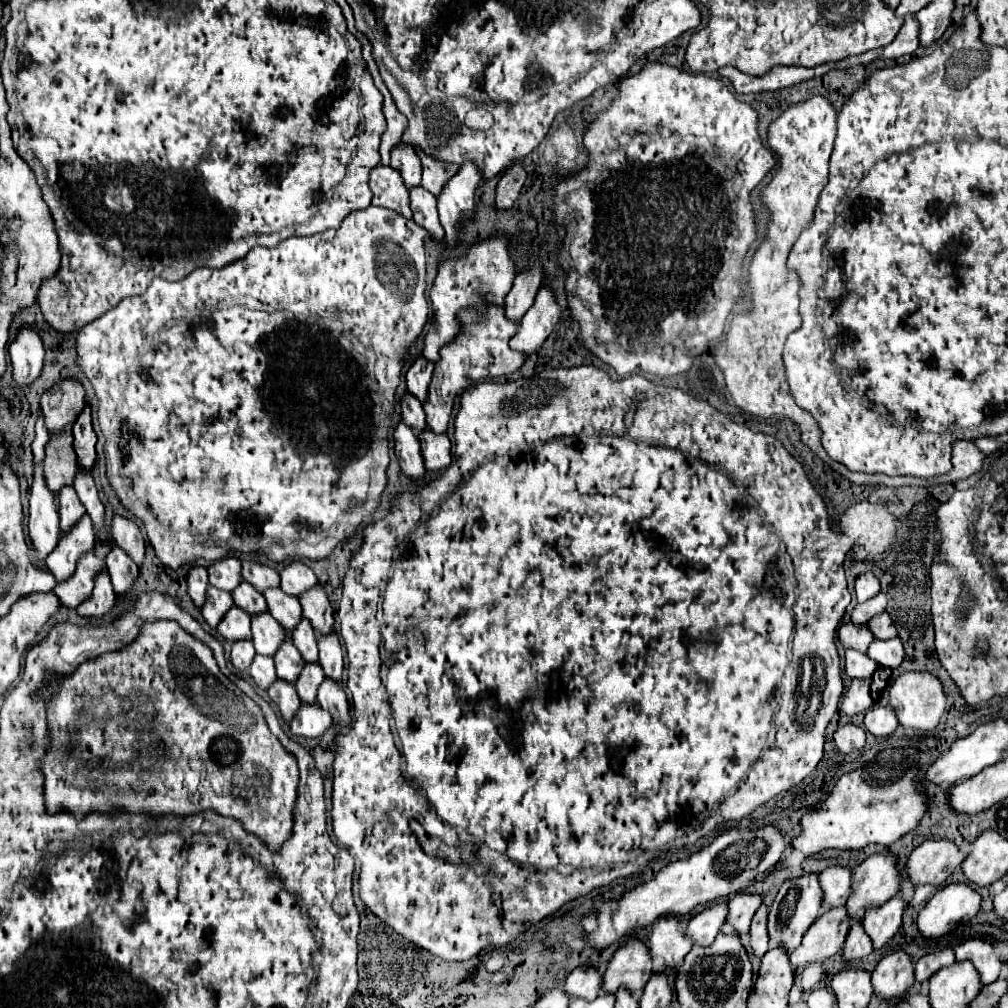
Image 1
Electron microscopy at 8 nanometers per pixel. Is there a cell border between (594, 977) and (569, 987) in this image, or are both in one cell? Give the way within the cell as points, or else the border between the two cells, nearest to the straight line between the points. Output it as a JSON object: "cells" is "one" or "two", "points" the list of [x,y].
{"cells":"one","points":[[582,989]]}

